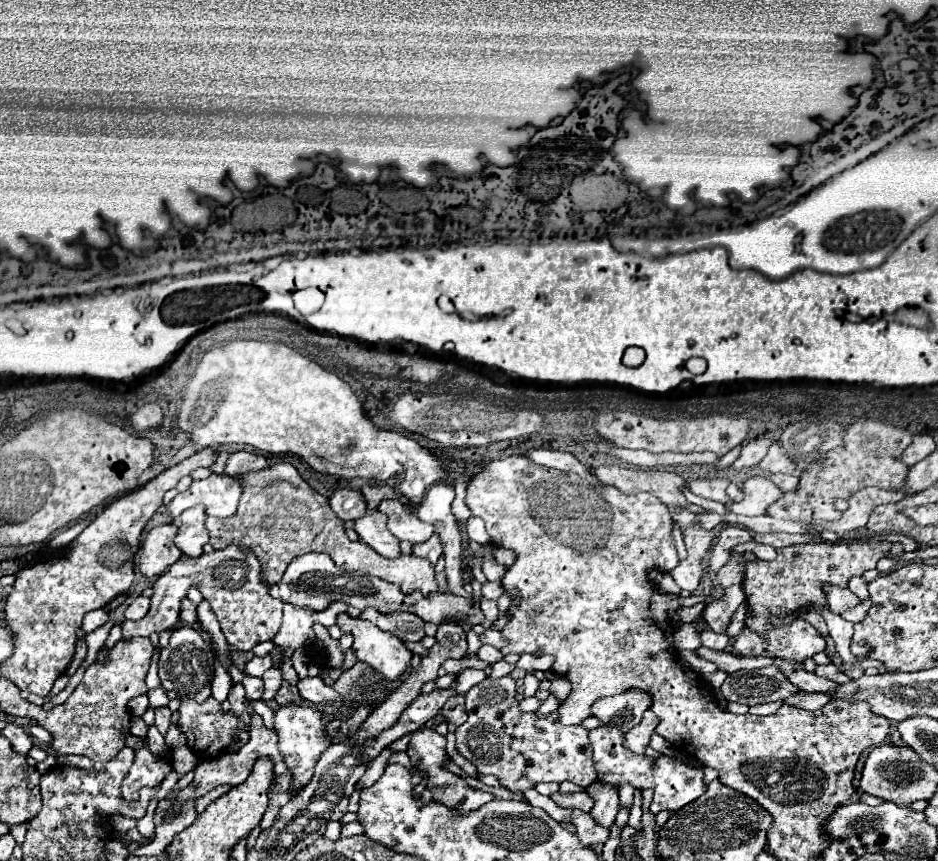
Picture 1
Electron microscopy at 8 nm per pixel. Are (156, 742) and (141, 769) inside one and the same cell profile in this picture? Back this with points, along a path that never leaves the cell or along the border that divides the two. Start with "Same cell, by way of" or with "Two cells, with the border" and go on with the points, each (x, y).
Two cells, with the border (147, 738), (148, 747), (150, 748), (151, 752), (153, 752), (153, 754), (158, 754), (158, 756), (162, 756), (163, 758), (164, 756), (170, 756)

